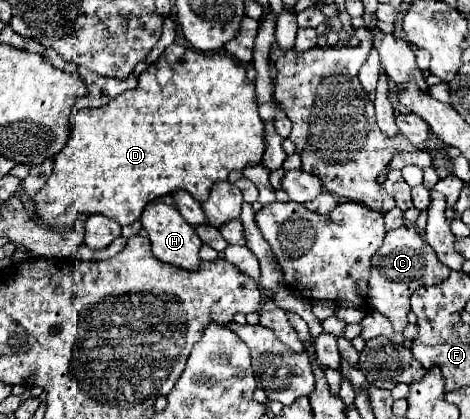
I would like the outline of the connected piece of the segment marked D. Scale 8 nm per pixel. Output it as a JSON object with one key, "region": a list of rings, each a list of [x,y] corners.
{"region":[[[169,46],[157,58],[157,62],[149,64],[147,70],[141,72],[141,76],[137,78],[137,86],[133,90],[127,90],[121,96],[109,100],[107,106],[85,108],[85,110],[77,112],[77,122],[75,122],[75,126],[73,126],[73,130],[69,134],[69,140],[67,140],[65,148],[55,156],[53,174],[47,178],[45,186],[37,192],[37,196],[33,200],[35,200],[35,206],[37,206],[39,218],[45,224],[49,224],[49,226],[71,228],[75,224],[77,214],[81,214],[81,212],[85,212],[85,214],[103,214],[103,216],[119,222],[121,226],[125,226],[125,224],[131,224],[131,222],[139,220],[139,216],[141,216],[143,208],[147,206],[147,202],[151,202],[157,196],[171,194],[177,188],[187,190],[197,202],[205,202],[207,196],[209,196],[209,192],[211,192],[211,186],[215,182],[227,180],[227,176],[229,176],[231,170],[241,170],[245,166],[259,164],[261,158],[263,158],[263,152],[265,152],[265,122],[259,116],[259,102],[257,102],[257,94],[255,94],[255,82],[247,82],[247,78],[245,78],[245,66],[239,64],[229,54],[219,54],[219,52],[215,52],[215,54],[203,54],[203,52],[197,52],[197,50],[191,50],[191,48]]]}

